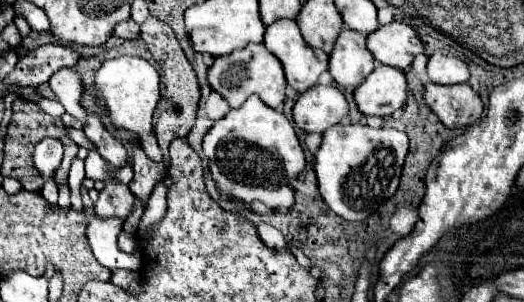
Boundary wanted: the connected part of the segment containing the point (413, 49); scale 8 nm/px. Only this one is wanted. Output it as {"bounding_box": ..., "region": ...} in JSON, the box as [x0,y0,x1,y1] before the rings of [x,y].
{"bounding_box":[366,22,424,70],"region":[[[390,22],[370,32],[366,38],[366,46],[378,62],[386,66],[396,66],[400,70],[408,68],[414,56],[424,52],[420,38],[404,22]]]}

